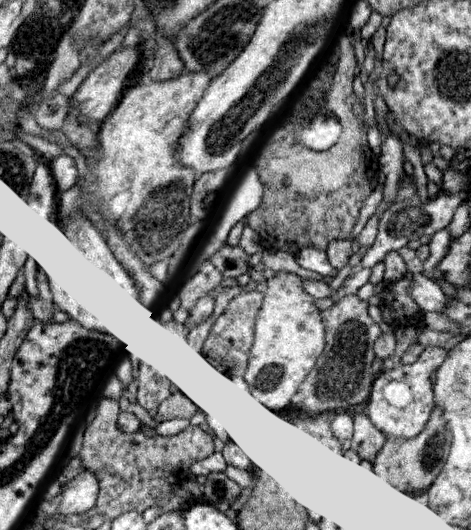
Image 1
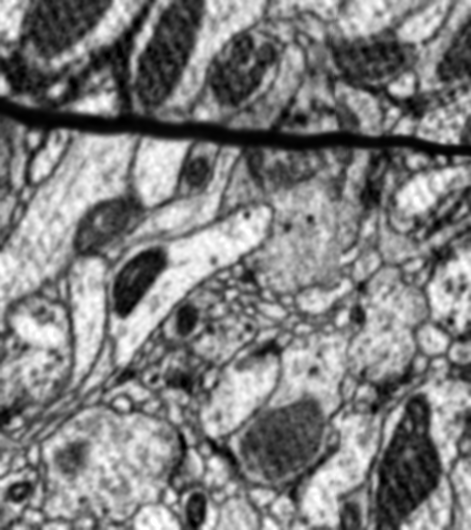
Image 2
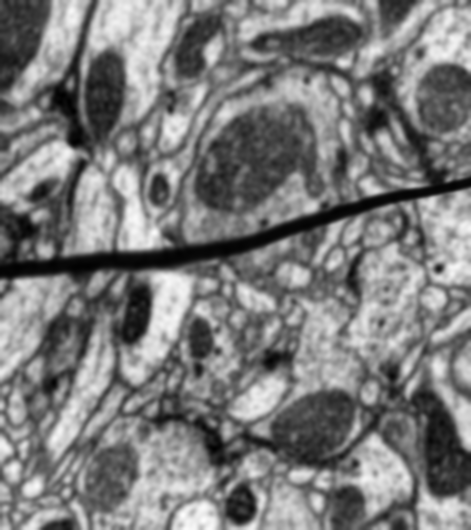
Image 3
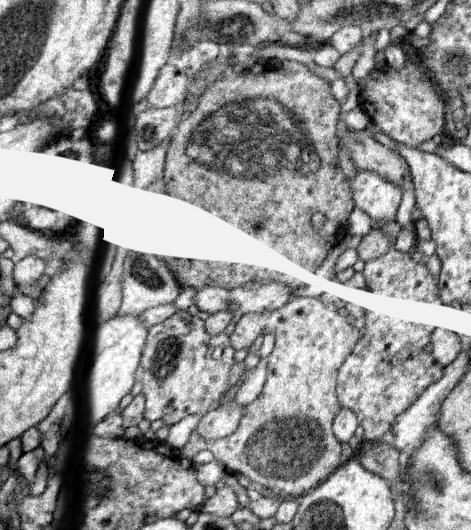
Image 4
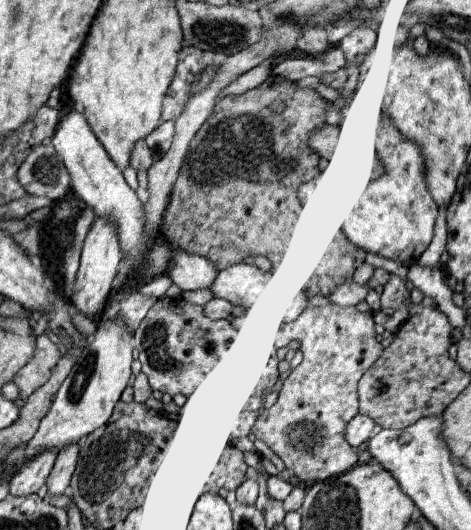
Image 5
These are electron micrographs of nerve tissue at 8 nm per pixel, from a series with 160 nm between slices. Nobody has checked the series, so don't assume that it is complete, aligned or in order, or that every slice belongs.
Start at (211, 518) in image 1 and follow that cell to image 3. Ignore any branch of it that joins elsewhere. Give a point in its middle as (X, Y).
(197, 527)

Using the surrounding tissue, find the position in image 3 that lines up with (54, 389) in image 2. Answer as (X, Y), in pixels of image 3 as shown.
(85, 397)

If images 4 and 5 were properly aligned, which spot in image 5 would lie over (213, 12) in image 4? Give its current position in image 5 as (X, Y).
(221, 23)

